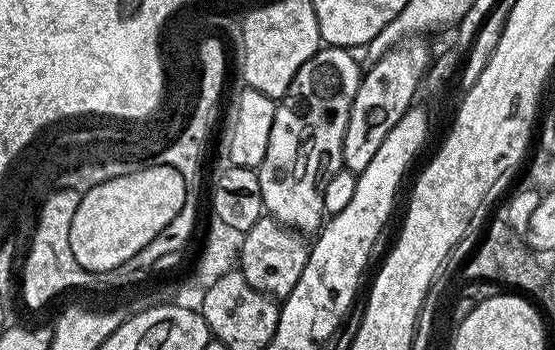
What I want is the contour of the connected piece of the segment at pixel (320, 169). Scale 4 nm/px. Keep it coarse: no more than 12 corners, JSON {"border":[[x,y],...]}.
{"border":[[324,45],[278,99],[264,211],[311,236],[361,66]]}

